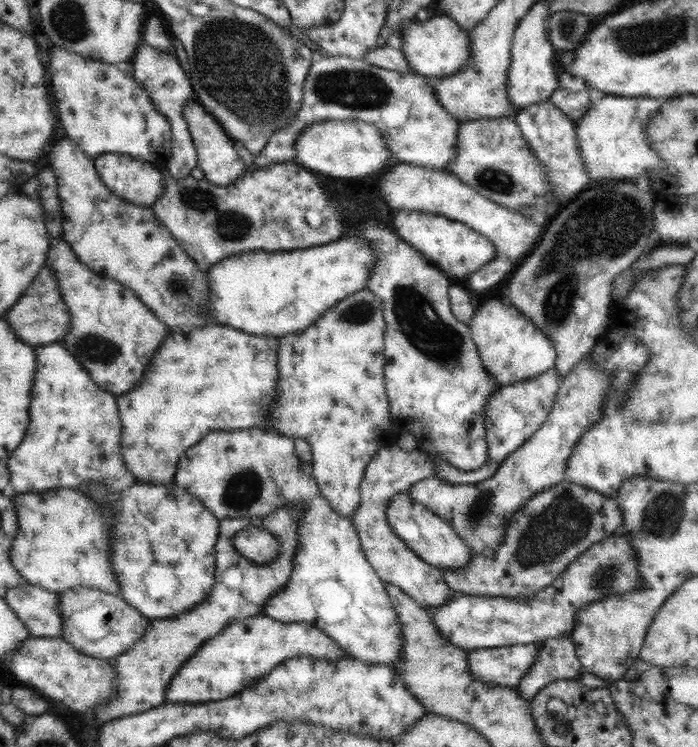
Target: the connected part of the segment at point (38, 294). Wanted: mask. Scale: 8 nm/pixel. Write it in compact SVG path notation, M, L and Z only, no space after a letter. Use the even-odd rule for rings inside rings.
M48 266L42 267L28 290L23 291L18 302L3 317L9 322L13 333L25 345L37 347L61 342L71 327L70 314L62 297L58 281L54 278L54 270Z

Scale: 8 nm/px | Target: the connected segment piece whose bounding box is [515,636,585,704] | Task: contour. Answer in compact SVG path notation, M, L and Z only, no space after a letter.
M570 636L551 638L538 644L536 662L515 687L522 698L533 704L548 683L562 679L580 679L585 672Z

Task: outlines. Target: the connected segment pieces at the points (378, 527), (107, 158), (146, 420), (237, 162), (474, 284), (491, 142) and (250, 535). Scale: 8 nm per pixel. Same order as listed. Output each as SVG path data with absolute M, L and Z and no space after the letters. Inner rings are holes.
M397 444L377 450L366 465L359 493L360 504L350 520L359 536L364 556L376 574L385 582L404 591L412 600L423 606L442 606L455 593L445 583L443 572L424 562L404 544L388 524L386 509L396 494L406 491L419 480L436 477L432 458L420 449L406 451Z
M103 153L93 159L95 169L100 175L101 181L122 200L134 203L141 207L151 207L161 197L165 187L165 180L161 168L157 168L151 162L144 162L129 154Z
M212 323L202 328L170 330L138 386L116 397L122 425L121 457L128 472L140 483L174 484L179 458L205 434L215 430L266 429L267 414L279 392L278 347L276 337L256 336Z
M195 97L189 98L183 115L188 123L188 130L193 138L197 152L197 167L204 173L204 179L213 185L226 186L238 180L247 172L247 166L241 159L234 145L234 140L225 134L221 125Z
M498 257L490 260L487 264L484 264L482 269L478 269L476 273L470 274L470 276L464 279L464 286L468 290L476 290L476 292L484 292L484 290L490 290L494 288L496 284L506 281L508 276L513 274L518 264L511 262L505 257Z
M510 117L480 118L461 123L456 158L447 168L476 192L511 211L529 206L539 217L551 219L561 207L553 197L553 186L541 162L533 155L518 125Z
M248 525L239 530L231 542L244 558L255 564L270 564L279 554L279 540L262 527Z

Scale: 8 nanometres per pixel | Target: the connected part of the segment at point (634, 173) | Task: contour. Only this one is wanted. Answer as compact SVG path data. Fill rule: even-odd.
M605 94L600 100L591 102L586 114L575 123L575 130L580 154L592 182L616 179L636 184L640 182L642 186L648 172L659 172L665 168L665 162L647 142L645 133L649 118L660 110L662 103L661 99L614 94Z

